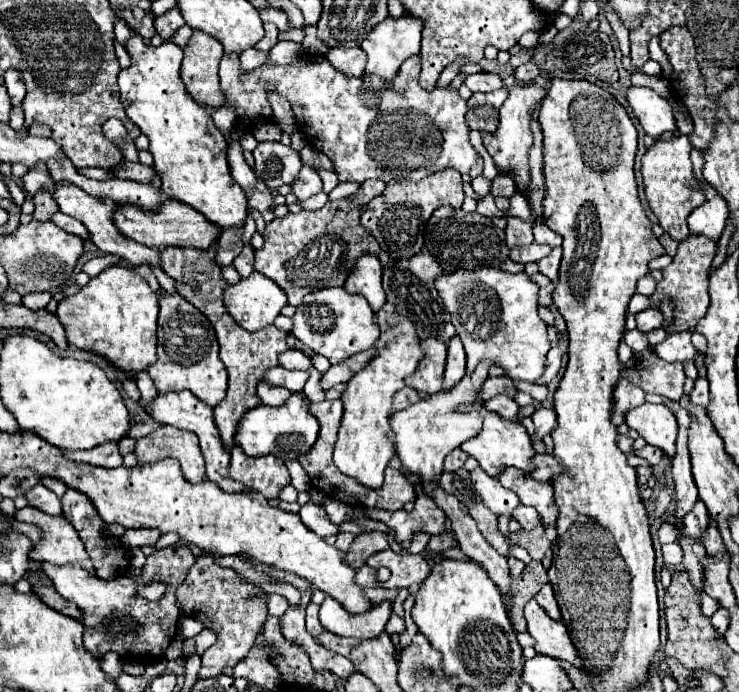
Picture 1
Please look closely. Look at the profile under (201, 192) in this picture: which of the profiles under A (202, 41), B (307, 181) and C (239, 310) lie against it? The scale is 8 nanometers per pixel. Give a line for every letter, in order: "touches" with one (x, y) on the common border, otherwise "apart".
A: touches (187, 88)
B: apart
C: apart

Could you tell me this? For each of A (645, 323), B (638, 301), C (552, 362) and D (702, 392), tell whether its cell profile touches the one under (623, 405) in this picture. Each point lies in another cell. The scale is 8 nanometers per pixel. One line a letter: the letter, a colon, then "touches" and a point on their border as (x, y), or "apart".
A: apart
B: apart
C: apart
D: apart

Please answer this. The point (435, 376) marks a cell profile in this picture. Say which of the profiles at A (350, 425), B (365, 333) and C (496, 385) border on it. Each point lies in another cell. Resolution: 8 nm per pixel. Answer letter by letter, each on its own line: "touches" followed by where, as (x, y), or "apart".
A: touches (418, 363)
B: apart
C: apart

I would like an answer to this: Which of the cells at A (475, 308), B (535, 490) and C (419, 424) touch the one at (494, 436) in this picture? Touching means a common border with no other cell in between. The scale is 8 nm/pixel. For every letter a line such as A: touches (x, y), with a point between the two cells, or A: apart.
A: apart
B: touches (514, 467)
C: touches (479, 432)

